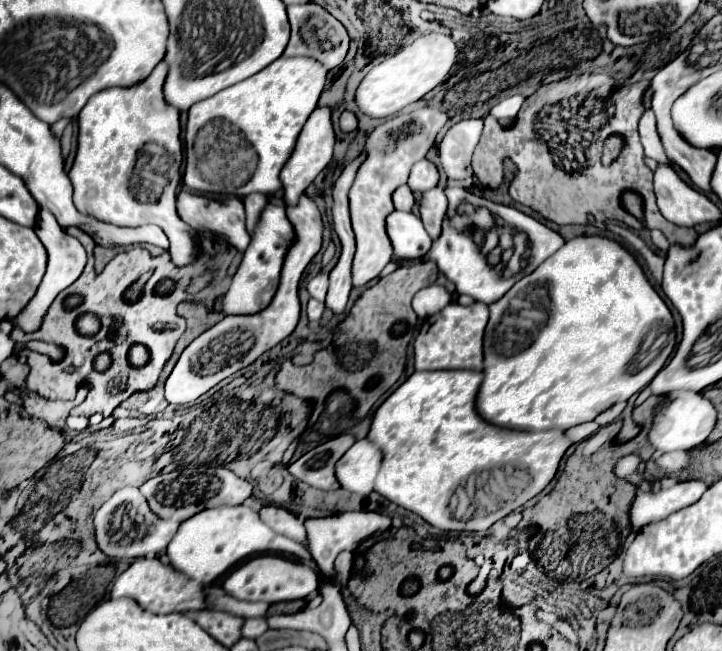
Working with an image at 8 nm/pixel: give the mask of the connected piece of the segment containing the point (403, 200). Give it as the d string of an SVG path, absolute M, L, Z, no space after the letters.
M400 185L394 195L392 195L392 201L394 201L394 207L398 211L410 211L412 205L414 205L414 197L412 197L412 191L408 185Z

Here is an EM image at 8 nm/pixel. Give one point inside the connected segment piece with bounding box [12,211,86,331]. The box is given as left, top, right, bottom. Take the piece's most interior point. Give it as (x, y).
(66, 257)

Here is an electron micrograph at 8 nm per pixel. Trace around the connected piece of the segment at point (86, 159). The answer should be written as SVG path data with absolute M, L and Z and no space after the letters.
M162 61L140 85L104 89L88 99L78 115L78 151L70 169L70 179L74 185L74 205L78 207L78 211L90 213L100 221L108 221L118 227L156 223L164 229L169 239L168 251L172 262L178 267L184 267L196 257L196 231L192 227L186 227L186 223L178 219L174 195L164 193L160 197L160 203L138 203L128 187L136 155L146 143L160 143L160 147L166 147L166 151L170 151L178 159L176 163L180 163L182 159L180 111L168 105L160 93L166 75L168 65Z

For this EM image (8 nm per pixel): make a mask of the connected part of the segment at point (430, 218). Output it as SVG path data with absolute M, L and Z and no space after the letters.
M434 187L430 191L424 191L422 203L420 203L420 219L432 239L440 235L440 225L448 209L448 199L444 195L442 187Z

